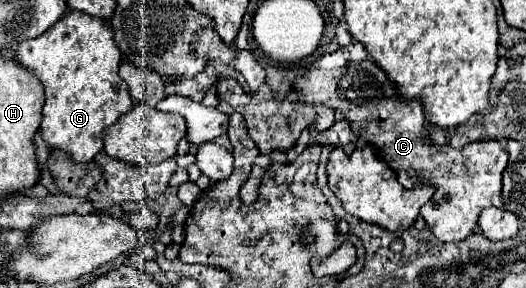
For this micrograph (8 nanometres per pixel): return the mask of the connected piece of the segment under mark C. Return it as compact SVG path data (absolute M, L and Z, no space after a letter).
M364 59L364 61L348 61L342 69L338 71L322 71L322 69L310 69L306 71L294 85L300 91L300 101L308 101L308 103L328 103L334 109L342 111L342 117L350 121L352 131L356 135L362 133L362 137L372 143L380 155L384 157L384 161L396 171L400 183L404 187L412 187L416 181L422 183L430 183L436 187L436 193L432 195L432 199L428 203L424 203L422 207L422 217L426 219L428 229L444 243L448 241L462 241L466 237L470 237L472 233L476 233L478 229L478 217L480 211L486 207L502 207L504 199L502 199L502 171L508 163L508 153L506 149L494 141L474 141L468 143L464 149L446 149L446 151L436 151L436 145L428 139L428 131L424 127L424 111L422 111L422 103L418 99L408 99L404 101L396 91L396 83L388 79L388 75L384 75L384 69L376 65L376 61L372 59Z

